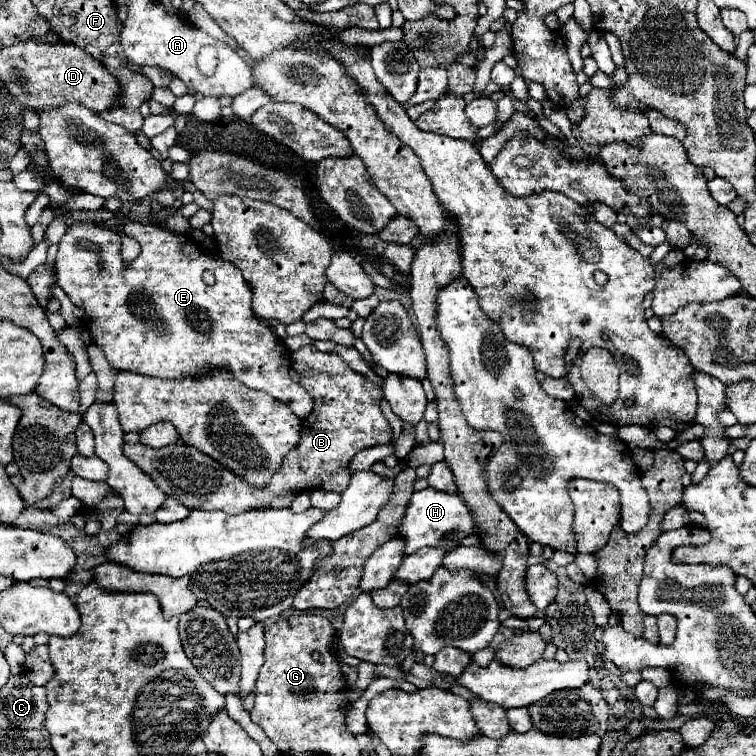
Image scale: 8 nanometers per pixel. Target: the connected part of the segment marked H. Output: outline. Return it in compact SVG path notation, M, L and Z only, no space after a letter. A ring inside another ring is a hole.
M432 487L414 491L406 515L398 527L398 533L406 537L406 555L416 553L422 547L436 547L442 551L452 551L456 549L464 537L476 533L476 521L470 511L470 507L464 503L460 493L446 493L446 491L436 491Z

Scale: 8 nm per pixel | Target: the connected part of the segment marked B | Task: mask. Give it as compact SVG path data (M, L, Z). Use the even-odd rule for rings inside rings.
M314 345L294 351L292 367L300 375L300 385L312 395L314 409L306 419L302 419L298 445L284 457L280 469L272 475L268 485L252 487L226 465L184 443L176 443L170 449L150 449L140 443L124 443L124 455L128 455L128 459L134 461L144 473L148 473L166 495L176 497L190 509L242 513L256 507L288 507L302 491L326 489L342 493L350 479L350 459L360 449L390 443L392 429L380 409L382 387L370 381L366 375L344 367L344 361L338 353L324 353Z

